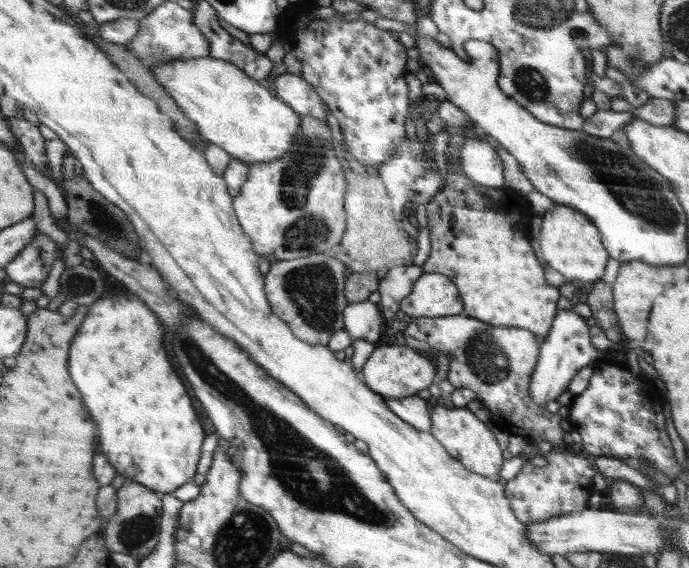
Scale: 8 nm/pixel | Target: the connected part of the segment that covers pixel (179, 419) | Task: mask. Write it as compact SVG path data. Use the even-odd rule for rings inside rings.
M105 293L102 298L99 298L89 307L85 320L82 321L72 344L69 346L69 372L73 378L74 386L77 386L77 389L81 391L82 398L86 398L86 410L90 410L90 414L94 414L94 418L98 418L98 448L106 454L109 462L116 467L118 476L128 478L129 482L148 486L150 490L161 493L162 496L169 492L172 493L179 486L186 484L196 474L196 464L199 464L198 458L200 458L200 452L202 452L200 446L202 446L202 440L206 436L204 430L202 430L202 424L200 424L200 420L198 420L198 416L192 408L192 396L188 394L188 390L182 384L180 376L176 374L172 362L168 360L168 352L164 350L164 346L160 346L162 340L164 340L164 334L166 334L166 330L160 324L160 320L156 318L156 311L146 306L142 299L131 293Z

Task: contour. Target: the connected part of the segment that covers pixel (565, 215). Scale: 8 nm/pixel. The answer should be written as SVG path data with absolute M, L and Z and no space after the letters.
M555 204L546 210L542 216L542 236L540 250L546 264L551 265L568 279L580 282L598 281L604 276L605 266L611 257L605 249L601 232L594 226L589 215L569 205Z

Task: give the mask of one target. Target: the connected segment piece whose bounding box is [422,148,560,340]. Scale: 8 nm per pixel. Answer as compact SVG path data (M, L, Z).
M458 148L448 149L446 166L448 181L441 192L426 204L428 229L430 230L430 254L422 270L424 273L440 273L453 279L461 290L466 303L463 315L477 318L492 326L512 326L533 331L540 340L549 336L552 318L558 312L556 302L560 292L544 278L543 266L538 264L532 246L528 242L528 222L535 216L528 196L520 195L510 187L488 188L466 178L460 165Z

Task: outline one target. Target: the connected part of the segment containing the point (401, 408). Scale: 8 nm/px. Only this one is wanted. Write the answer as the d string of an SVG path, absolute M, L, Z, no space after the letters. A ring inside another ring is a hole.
M412 395L408 398L384 398L388 403L390 410L394 411L401 419L405 419L413 427L417 427L421 431L429 431L432 428L432 411L428 403L418 397Z

